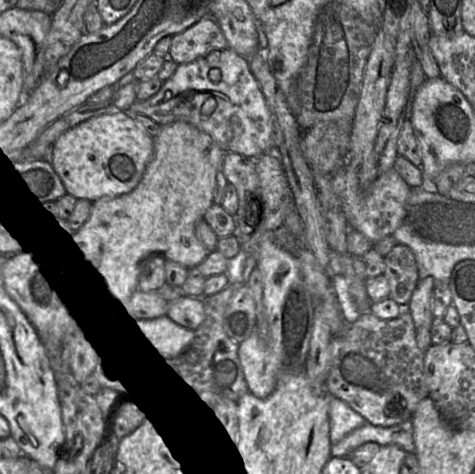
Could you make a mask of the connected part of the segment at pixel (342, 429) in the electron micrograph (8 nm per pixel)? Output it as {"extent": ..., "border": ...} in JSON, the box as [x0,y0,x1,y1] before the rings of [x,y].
{"extent":[329,395,366,445],"border":[[[330,395],[329,404],[329,439],[334,445],[353,430],[366,423],[365,419],[345,402]]]}

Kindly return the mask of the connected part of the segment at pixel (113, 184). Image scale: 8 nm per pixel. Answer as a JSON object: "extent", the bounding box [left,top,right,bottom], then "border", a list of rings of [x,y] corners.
{"extent":[48,112,153,203],"border":[[[126,112],[92,117],[63,132],[53,143],[48,161],[66,194],[91,203],[131,192],[153,156],[153,138]]]}

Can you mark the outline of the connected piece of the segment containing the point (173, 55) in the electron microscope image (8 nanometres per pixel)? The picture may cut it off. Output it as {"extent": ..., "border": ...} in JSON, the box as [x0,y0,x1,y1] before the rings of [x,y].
{"extent":[168,16,227,65],"border":[[[206,16],[185,31],[171,37],[168,58],[177,65],[191,63],[212,51],[227,48],[225,37],[214,18]]]}

